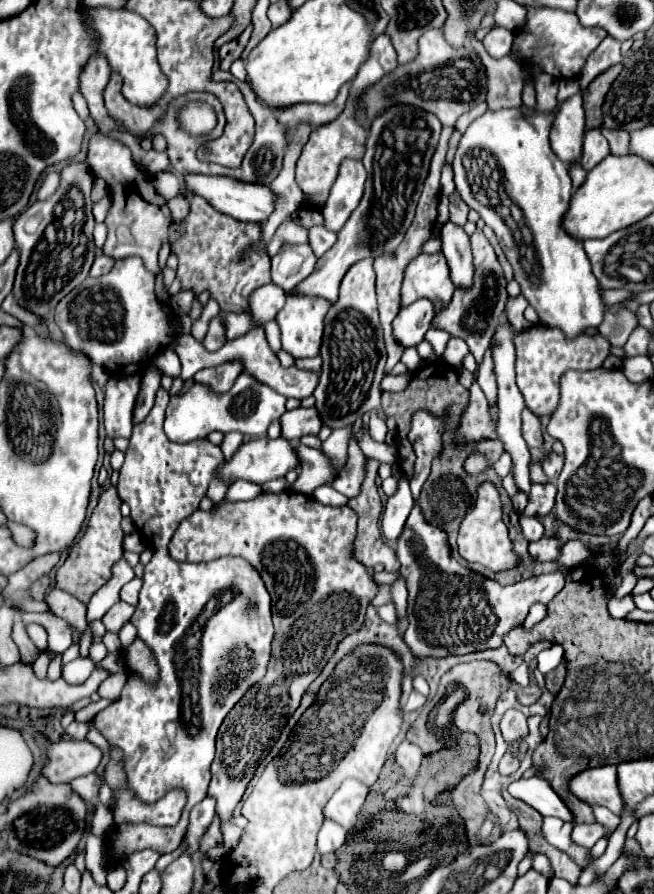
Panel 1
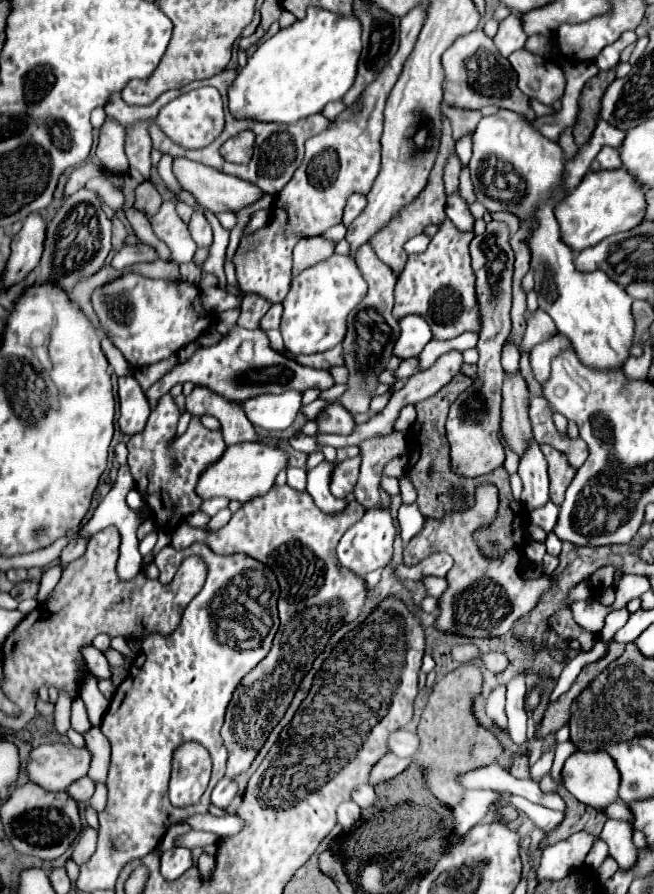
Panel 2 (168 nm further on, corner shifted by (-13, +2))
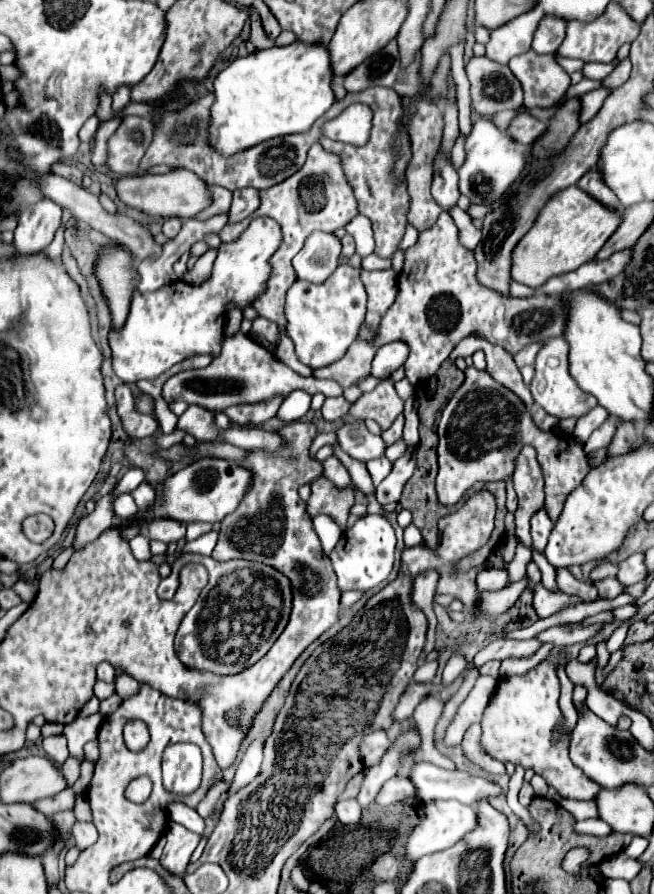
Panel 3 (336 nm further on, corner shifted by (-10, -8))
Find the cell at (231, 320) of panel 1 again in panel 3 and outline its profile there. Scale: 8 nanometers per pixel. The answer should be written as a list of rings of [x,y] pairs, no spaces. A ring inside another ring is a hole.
[[[280,334],[280,344],[276,348],[276,358],[282,360],[288,368],[292,368],[294,372],[298,372],[302,376],[310,376],[312,374],[312,368],[306,366],[306,364],[302,364],[296,358],[296,354],[294,354],[294,342],[288,336],[284,336],[284,334]]]

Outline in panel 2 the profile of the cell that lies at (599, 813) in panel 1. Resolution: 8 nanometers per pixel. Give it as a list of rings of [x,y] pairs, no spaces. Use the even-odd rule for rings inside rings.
[[[613,818],[605,822],[605,828],[599,836],[607,842],[609,854],[619,862],[619,868],[623,870],[631,868],[637,858],[637,848],[631,842],[631,836],[633,836],[631,824],[625,820],[613,820]]]

